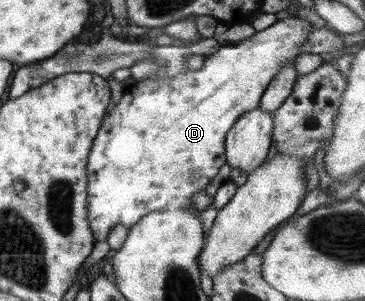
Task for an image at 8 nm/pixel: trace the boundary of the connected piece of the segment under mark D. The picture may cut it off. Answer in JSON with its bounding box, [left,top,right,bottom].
[87,17,311,241]

